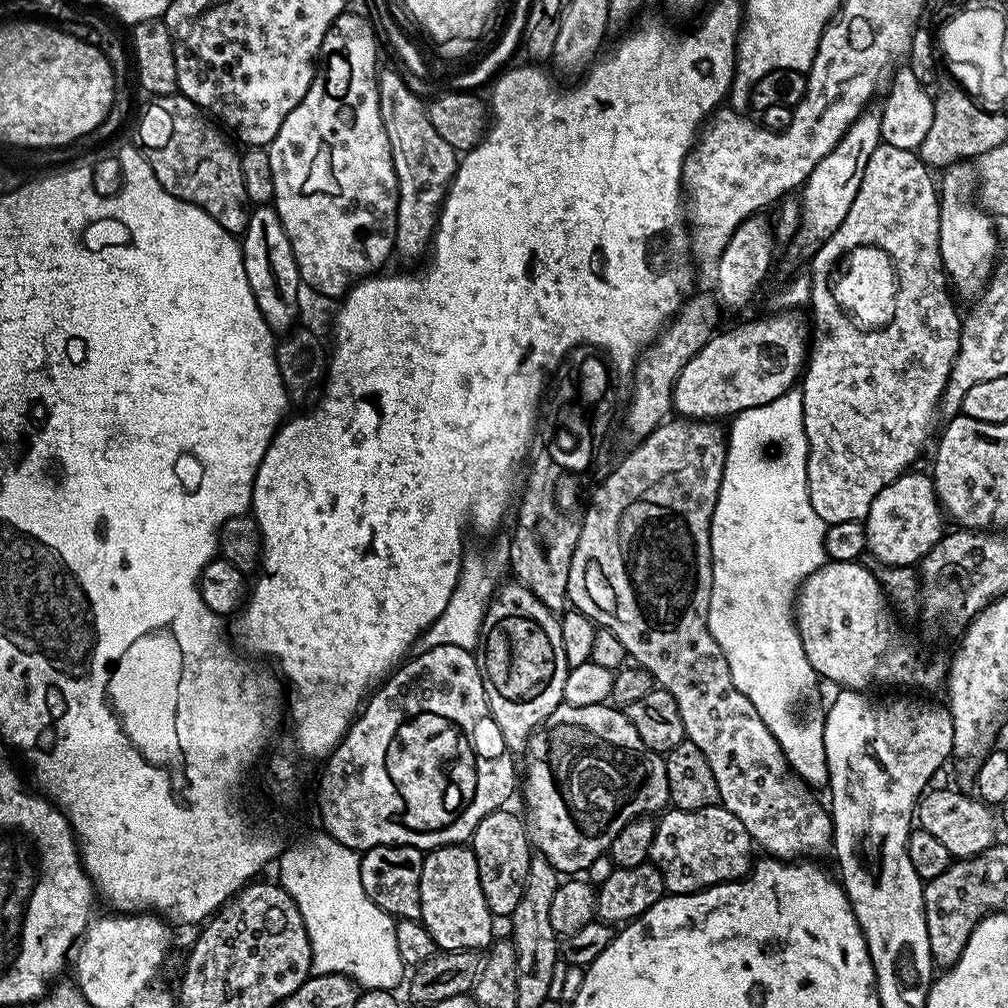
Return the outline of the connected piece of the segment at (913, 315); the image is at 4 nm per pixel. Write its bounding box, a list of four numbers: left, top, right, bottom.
[802,143,961,524]

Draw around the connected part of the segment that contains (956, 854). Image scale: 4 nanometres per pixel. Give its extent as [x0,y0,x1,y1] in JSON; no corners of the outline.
[915,788,997,858]

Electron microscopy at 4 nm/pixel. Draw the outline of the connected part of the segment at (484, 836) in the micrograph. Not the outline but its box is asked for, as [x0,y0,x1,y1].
[470,810,534,917]

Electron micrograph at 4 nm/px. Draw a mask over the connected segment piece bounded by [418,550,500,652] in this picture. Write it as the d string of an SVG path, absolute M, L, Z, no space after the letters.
M472 550L465 551L454 594L450 594L450 602L446 602L446 610L442 610L442 614L438 614L433 624L420 635L419 651L425 652L434 646L462 646L469 650L475 649L480 642L480 627L488 609L488 601L495 595L498 586L496 575L499 572L499 566L492 564L490 557Z

